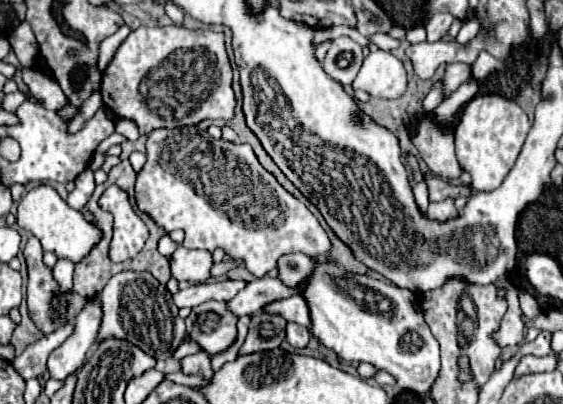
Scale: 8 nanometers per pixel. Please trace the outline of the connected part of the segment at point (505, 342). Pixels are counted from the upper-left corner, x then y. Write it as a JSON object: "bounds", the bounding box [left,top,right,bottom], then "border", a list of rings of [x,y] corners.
{"bounds":[497,288,525,346],"border":[[[511,288],[509,294],[507,294],[509,308],[507,308],[507,314],[501,320],[501,328],[497,332],[497,342],[501,346],[515,346],[515,344],[521,344],[523,338],[525,338],[525,334],[523,334],[523,330],[525,330],[523,310],[519,306],[517,294],[519,294],[517,288]]]}

